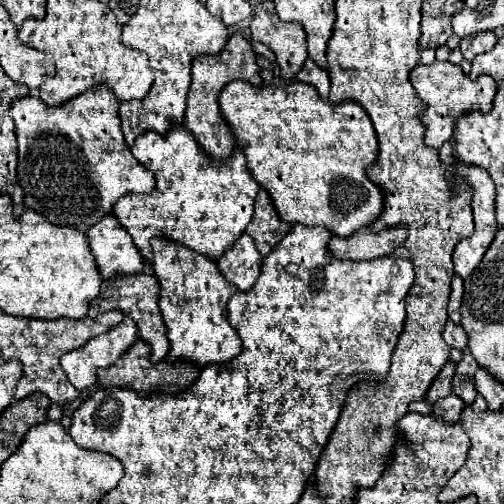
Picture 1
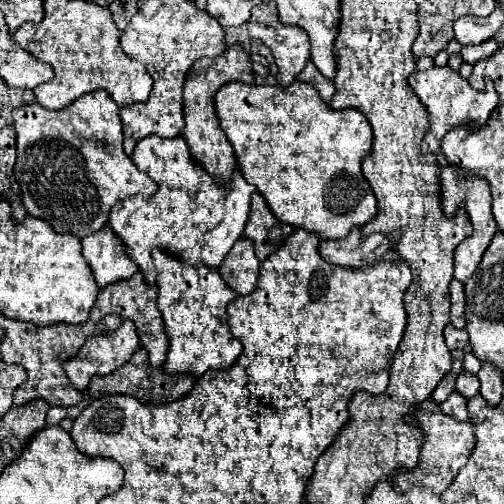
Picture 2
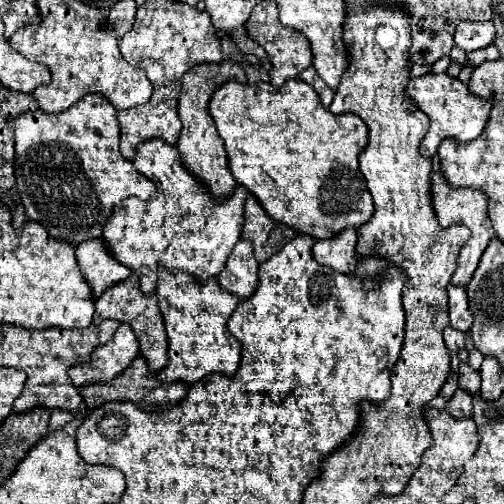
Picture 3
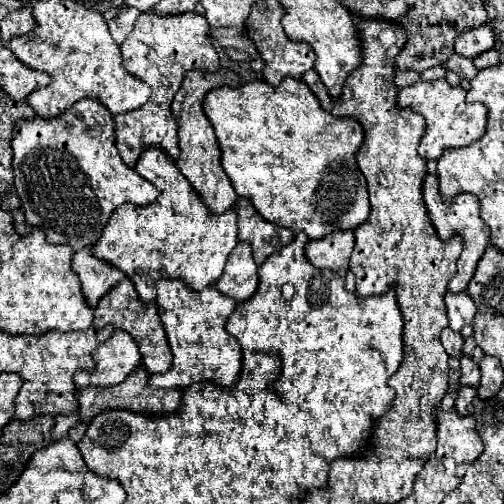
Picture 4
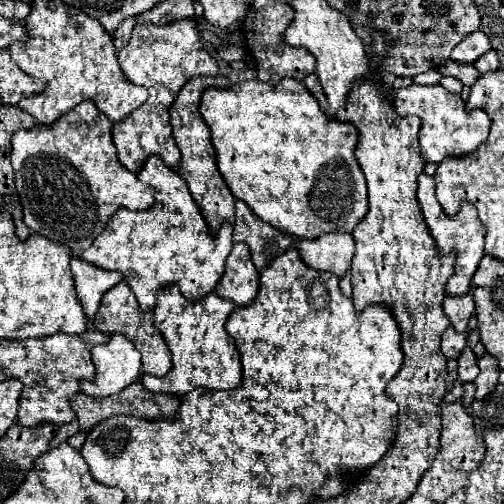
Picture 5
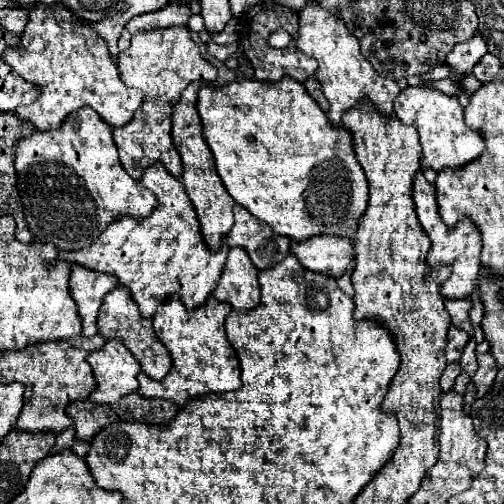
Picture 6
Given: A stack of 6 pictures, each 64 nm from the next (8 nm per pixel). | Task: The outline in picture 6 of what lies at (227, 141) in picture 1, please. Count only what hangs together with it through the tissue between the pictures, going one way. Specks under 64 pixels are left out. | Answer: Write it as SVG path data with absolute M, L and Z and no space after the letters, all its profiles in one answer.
M192 82L184 90L180 102L174 106L172 140L174 140L174 146L180 154L180 158L182 158L182 168L184 168L180 182L184 184L184 190L194 204L196 216L200 220L200 232L204 234L206 244L212 248L212 252L216 252L216 248L220 248L220 244L222 244L222 238L230 232L230 228L234 224L234 216L232 216L234 200L226 192L220 176L216 174L212 152L210 152L210 148L202 136L202 124L200 124L200 116L196 110L196 98L198 98L198 90L202 84L210 84L210 82Z

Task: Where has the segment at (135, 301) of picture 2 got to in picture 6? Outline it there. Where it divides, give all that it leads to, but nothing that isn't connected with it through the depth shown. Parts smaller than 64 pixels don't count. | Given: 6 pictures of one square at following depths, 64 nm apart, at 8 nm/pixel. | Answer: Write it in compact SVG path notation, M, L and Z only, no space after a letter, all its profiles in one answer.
M122 286L114 288L112 292L108 292L104 296L104 302L100 306L100 314L98 314L98 332L102 338L112 340L118 338L122 340L122 344L136 356L136 360L142 366L142 372L152 378L152 380L162 380L170 368L172 368L172 358L170 352L166 350L166 346L156 338L154 330L152 330L152 320L146 320L140 316L138 306L134 304L130 292Z

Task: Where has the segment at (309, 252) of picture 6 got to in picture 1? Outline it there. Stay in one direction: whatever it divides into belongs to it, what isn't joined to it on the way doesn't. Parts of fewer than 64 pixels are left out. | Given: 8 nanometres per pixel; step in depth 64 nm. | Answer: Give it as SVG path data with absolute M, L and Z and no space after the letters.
M394 226L382 232L370 232L368 228L360 228L348 238L332 236L328 246L332 256L338 256L340 260L374 260L402 246L406 236L408 230L404 226Z

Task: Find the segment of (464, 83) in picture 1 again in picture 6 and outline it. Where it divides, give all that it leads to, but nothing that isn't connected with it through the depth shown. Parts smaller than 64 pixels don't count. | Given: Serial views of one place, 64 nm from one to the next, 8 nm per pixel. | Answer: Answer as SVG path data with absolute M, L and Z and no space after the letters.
M408 86L394 100L394 114L400 122L408 126L416 126L422 144L422 154L420 154L422 168L430 168L434 172L446 168L458 170L464 164L476 160L484 152L482 136L464 124L464 108L454 96L446 96L438 90L430 90L422 86Z

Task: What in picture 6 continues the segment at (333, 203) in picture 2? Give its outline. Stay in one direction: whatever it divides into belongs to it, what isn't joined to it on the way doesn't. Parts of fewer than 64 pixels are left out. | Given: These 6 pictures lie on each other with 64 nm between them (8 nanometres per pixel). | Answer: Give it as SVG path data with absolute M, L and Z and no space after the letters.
M284 76L282 80L278 82L258 82L258 80L242 80L242 82L230 82L222 88L212 88L212 86L202 86L200 92L198 92L198 114L200 114L200 120L202 120L202 134L206 138L206 144L208 148L212 150L212 156L214 156L214 166L216 166L216 172L218 176L222 178L228 194L238 202L242 204L254 218L266 222L272 226L272 230L276 234L282 234L282 236L288 236L292 240L306 240L310 236L316 236L316 234L326 234L326 236L340 236L340 238L354 238L356 234L356 228L358 228L358 220L362 218L362 214L366 212L366 206L368 206L368 180L364 176L364 170L362 166L358 164L356 156L354 156L354 148L352 148L352 136L348 130L340 128L332 128L326 114L320 110L320 106L308 96L308 92L304 90L304 86L288 76Z

